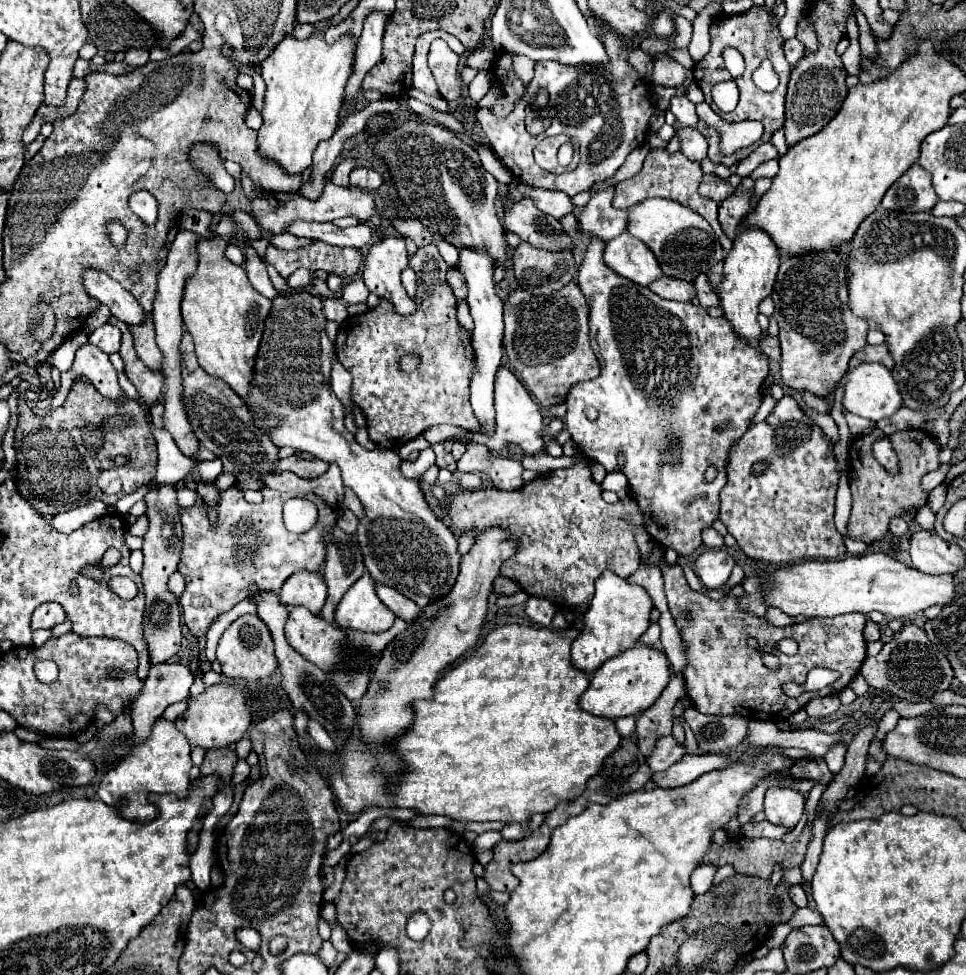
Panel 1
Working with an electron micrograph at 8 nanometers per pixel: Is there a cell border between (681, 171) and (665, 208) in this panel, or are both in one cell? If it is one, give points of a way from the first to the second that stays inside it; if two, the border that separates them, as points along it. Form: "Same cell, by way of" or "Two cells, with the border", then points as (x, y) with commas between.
Two cells, with the border (629, 209), (637, 205), (637, 203), (642, 203), (645, 199), (667, 198), (690, 207), (704, 218)

